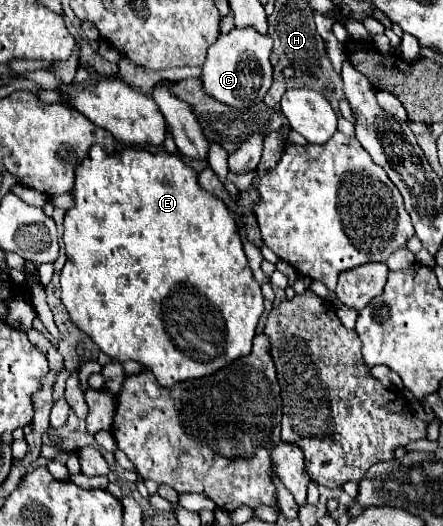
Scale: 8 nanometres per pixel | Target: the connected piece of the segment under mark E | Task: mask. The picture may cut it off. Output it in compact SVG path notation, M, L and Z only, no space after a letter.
M93 145L83 159L83 163L75 171L75 187L73 187L73 207L67 209L64 217L63 243L67 253L67 263L61 271L61 301L67 307L73 323L87 333L109 357L117 361L133 359L153 371L155 379L163 387L171 387L177 381L187 381L195 377L209 375L227 363L249 355L251 341L255 335L255 327L263 313L263 295L261 287L255 281L247 257L243 253L243 243L237 233L237 223L233 213L225 207L225 203L213 193L205 191L197 181L197 171L187 165L177 153L149 153L145 149L121 147L115 153L105 153L103 147Z

